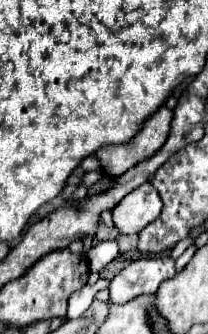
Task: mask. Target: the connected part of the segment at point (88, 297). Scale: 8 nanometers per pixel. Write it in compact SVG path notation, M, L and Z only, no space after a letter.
M99 278L95 286L85 286L81 290L77 290L71 298L69 298L69 312L67 312L67 318L79 318L87 312L87 308L91 306L95 294L99 290L103 290L109 287L110 281Z

